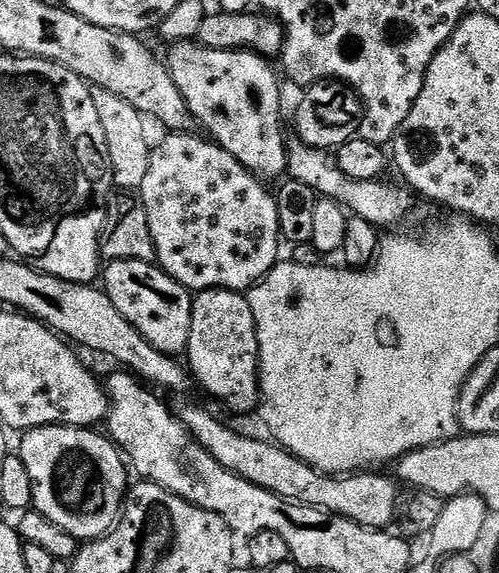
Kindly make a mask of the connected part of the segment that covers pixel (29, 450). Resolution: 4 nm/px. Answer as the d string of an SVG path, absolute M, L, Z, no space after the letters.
M36 427L23 432L18 448L30 473L32 507L77 541L108 534L119 523L130 490L125 456L107 434L98 432L83 427Z

